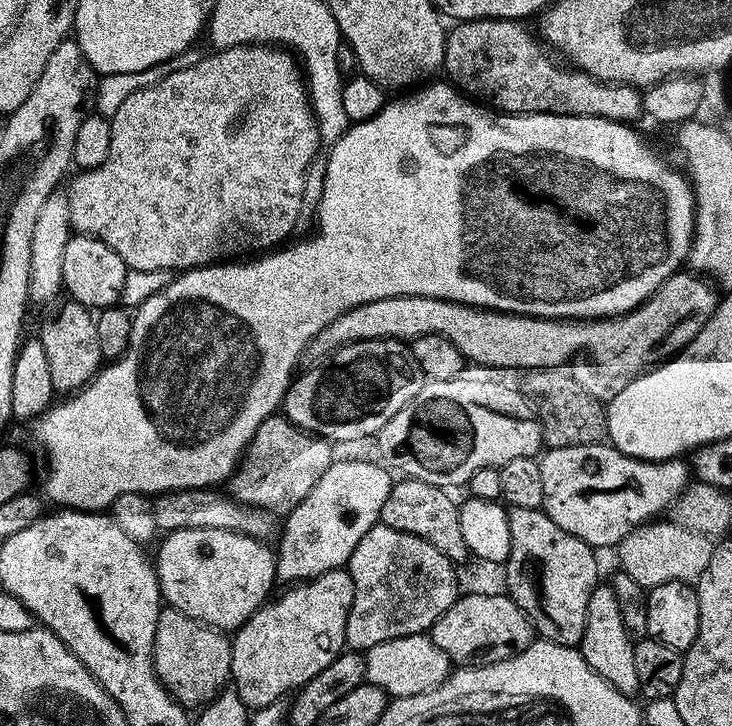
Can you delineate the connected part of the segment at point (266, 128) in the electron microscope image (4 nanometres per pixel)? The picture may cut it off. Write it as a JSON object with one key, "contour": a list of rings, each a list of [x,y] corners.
{"contour":[[[245,46],[225,48],[205,55],[202,60],[189,69],[170,73],[144,89],[138,89],[119,106],[118,112],[110,119],[111,136],[109,154],[105,162],[97,168],[81,171],[66,188],[71,227],[77,233],[96,236],[106,246],[110,246],[128,264],[129,269],[138,270],[187,270],[228,258],[231,252],[252,248],[256,240],[272,244],[280,240],[296,224],[300,208],[304,204],[303,186],[305,173],[317,159],[316,151],[322,144],[322,137],[313,112],[306,87],[305,77],[299,63],[292,61],[293,53],[276,46]]]}

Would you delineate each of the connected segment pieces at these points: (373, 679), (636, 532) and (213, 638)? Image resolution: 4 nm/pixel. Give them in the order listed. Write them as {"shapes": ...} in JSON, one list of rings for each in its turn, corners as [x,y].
{"shapes":[[[[428,634],[380,639],[378,646],[367,649],[363,657],[365,681],[378,686],[392,698],[423,696],[425,692],[439,688],[450,675],[448,655],[434,646],[431,635]]],[[[649,522],[641,527],[633,528],[626,538],[620,540],[619,567],[634,582],[643,586],[658,585],[668,580],[696,581],[702,574],[704,563],[708,561],[709,541],[702,533],[684,528],[678,523],[656,523],[660,522]]],[[[171,606],[161,609],[152,645],[153,668],[161,684],[181,707],[203,707],[224,690],[233,669],[231,639],[225,633],[184,615]]]]}

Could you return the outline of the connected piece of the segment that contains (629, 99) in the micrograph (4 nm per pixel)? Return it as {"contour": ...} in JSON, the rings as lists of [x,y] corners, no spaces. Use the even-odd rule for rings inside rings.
{"contour":[[[495,18],[453,23],[444,38],[443,75],[448,75],[445,77],[459,91],[500,114],[551,112],[561,116],[601,116],[621,122],[641,117],[642,96],[633,85],[606,84],[575,66],[563,68],[556,64],[553,53],[546,52],[545,45],[522,25]]]}

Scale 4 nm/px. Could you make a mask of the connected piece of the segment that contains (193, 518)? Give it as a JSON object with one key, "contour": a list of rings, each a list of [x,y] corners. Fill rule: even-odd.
{"contour":[[[188,488],[184,492],[161,495],[154,503],[155,524],[159,531],[169,532],[186,528],[228,529],[256,539],[267,539],[274,528],[275,515],[264,508],[241,503],[227,493],[220,494],[214,488]]]}

